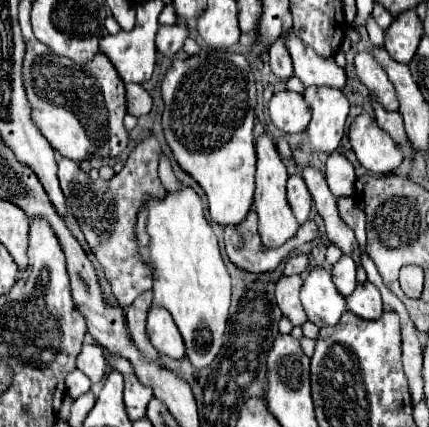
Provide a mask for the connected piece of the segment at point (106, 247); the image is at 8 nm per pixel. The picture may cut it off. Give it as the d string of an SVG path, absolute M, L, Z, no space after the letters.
M156 137L144 139L128 157L122 171L114 175L110 181L92 181L90 175L86 175L74 161L60 159L58 161L58 179L60 187L66 195L66 203L74 217L78 219L80 229L84 231L84 237L94 251L96 259L100 261L106 279L112 285L112 293L116 303L126 309L140 293L148 291L152 287L152 269L146 265L138 253L138 241L136 241L136 217L146 199L164 199L166 189L162 187L158 179L158 161L160 161L162 149Z

